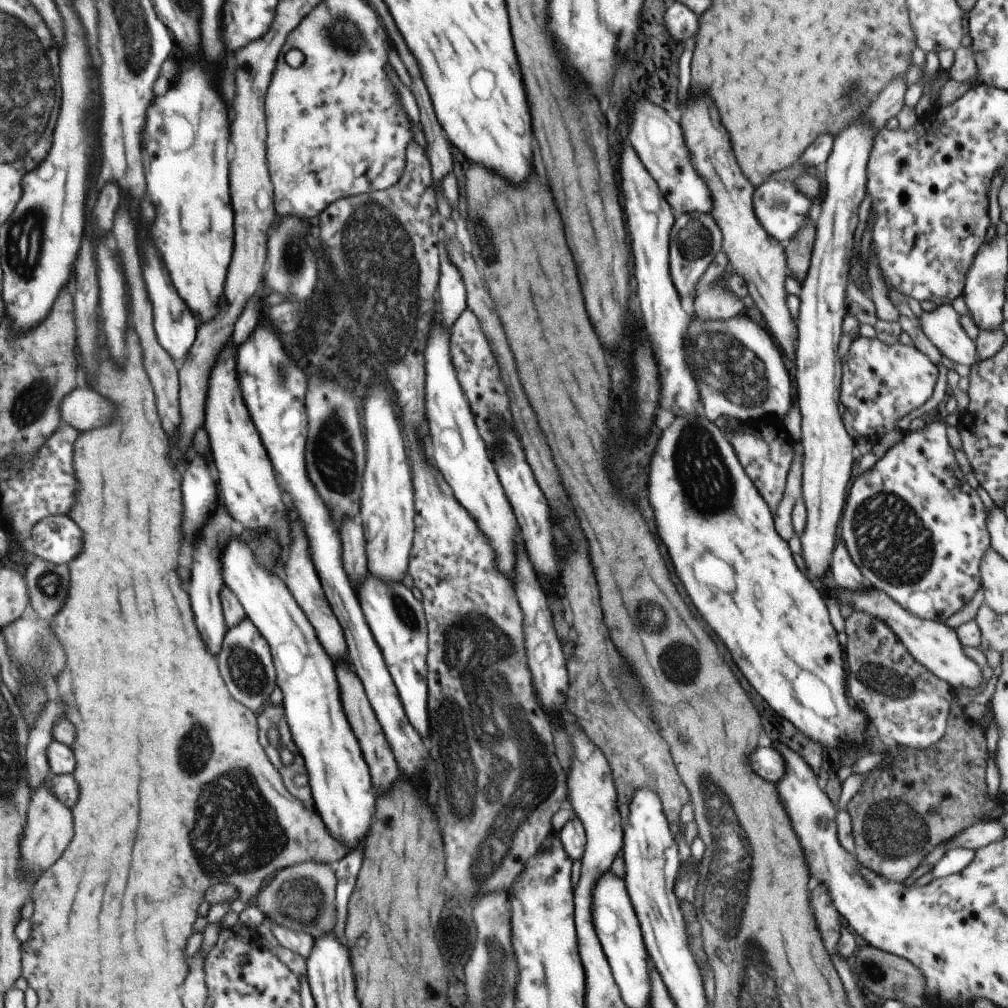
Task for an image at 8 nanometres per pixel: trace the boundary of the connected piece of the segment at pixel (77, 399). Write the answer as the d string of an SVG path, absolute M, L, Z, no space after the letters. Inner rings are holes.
M80 388L64 398L64 422L84 432L112 420L112 404L100 394Z

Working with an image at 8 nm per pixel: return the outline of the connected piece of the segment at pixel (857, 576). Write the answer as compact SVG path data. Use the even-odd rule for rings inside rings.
M842 539L838 540L838 544L835 544L831 567L829 568L832 578L842 589L847 588L851 591L867 589L868 584L865 582L864 575L860 572L858 566L853 563L852 557L844 544L845 542Z

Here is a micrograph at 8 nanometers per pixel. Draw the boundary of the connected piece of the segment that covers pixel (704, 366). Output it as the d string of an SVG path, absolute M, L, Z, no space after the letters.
M745 312L724 322L720 322L720 319L711 321L691 317L684 342L684 346L688 348L686 358L691 373L698 382L700 400L704 404L706 416L711 421L715 421L719 416L730 417L742 424L766 416L784 419L793 402L793 386L789 369L784 365L785 358L772 337L768 330L754 323Z

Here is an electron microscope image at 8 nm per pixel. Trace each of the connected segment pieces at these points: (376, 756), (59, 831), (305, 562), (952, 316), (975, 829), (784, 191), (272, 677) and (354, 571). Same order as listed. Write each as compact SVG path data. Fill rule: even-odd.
M340 664L336 668L336 676L338 676L338 684L340 684L340 696L342 696L342 706L344 706L344 712L348 716L348 722L352 726L352 732L356 734L358 742L360 742L360 748L362 748L362 754L368 762L368 768L370 768L370 774L372 774L372 784L376 786L376 792L378 794L384 794L400 776L398 772L398 766L396 766L396 760L392 756L392 750L384 738L384 732L382 732L382 726L376 722L376 716L374 716L374 710L372 706L368 704L368 698L366 698L366 692L362 688L362 682L358 680L358 676L348 670L348 666Z
M44 782L36 791L31 800L31 808L26 815L28 822L26 824L26 838L24 838L24 874L32 872L36 878L48 870L68 848L72 840L72 816L70 810L58 802L54 796L54 791L50 786L46 787Z
M288 518L290 522L290 530L292 530L292 544L290 544L290 552L288 552L288 558L286 558L286 572L284 572L284 582L286 586L290 588L292 596L296 598L298 606L304 610L306 618L312 622L314 630L316 630L316 636L318 636L318 642L326 648L326 654L332 658L332 662L338 662L338 660L344 660L346 658L346 640L344 640L344 634L342 634L342 628L338 624L338 620L334 618L332 614L332 608L324 596L324 590L322 590L322 584L320 584L320 578L316 574L316 568L312 564L312 558L310 558L310 552L308 552L308 538L304 534L304 526L298 518Z
M940 305L931 312L923 311L919 323L928 340L948 360L971 367L979 358L975 341L962 328L960 317L952 305Z
M997 820L974 823L955 835L946 845L946 850L960 847L976 851L991 842L1004 838L1005 830Z
M764 181L755 187L753 192L753 209L756 218L772 238L783 244L794 237L796 231L816 213L817 208L811 202L812 200L797 190L792 181Z
M248 618L244 619L244 624L230 627L227 632L228 638L226 636L223 638L222 650L218 654L222 678L226 683L228 692L240 704L244 704L246 708L258 713L270 702L270 694L277 684L277 672L275 671L270 645L262 638L256 625Z
M348 520L342 530L340 530L340 538L342 538L342 560L344 560L344 570L348 574L348 578L352 580L352 586L356 588L356 584L360 584L366 576L366 554L364 554L364 534L362 534L362 526L354 524L352 520Z

